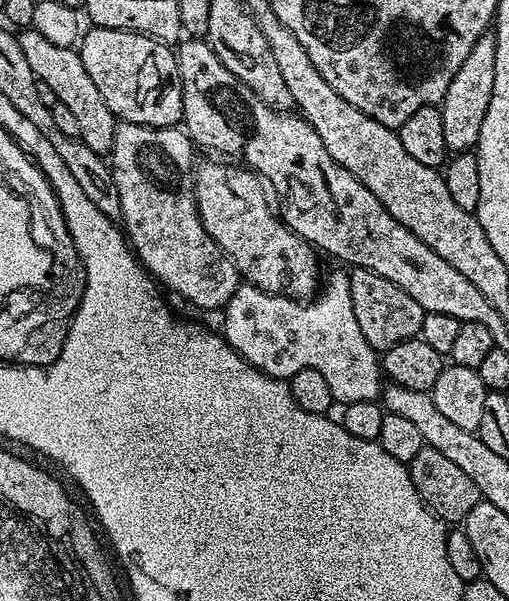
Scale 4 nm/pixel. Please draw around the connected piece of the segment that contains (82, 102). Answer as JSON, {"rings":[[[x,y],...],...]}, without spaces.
{"rings":[[[31,28],[21,29],[18,37],[22,44],[22,52],[30,63],[30,72],[34,72],[39,81],[47,83],[57,96],[58,102],[66,104],[66,108],[70,108],[71,114],[76,118],[80,142],[86,144],[86,148],[91,148],[93,152],[111,155],[118,119],[114,112],[110,112],[110,104],[102,100],[102,92],[98,92],[94,80],[90,80],[86,64],[82,64],[80,59],[79,49],[58,48],[58,44],[46,40],[42,32]]]}

